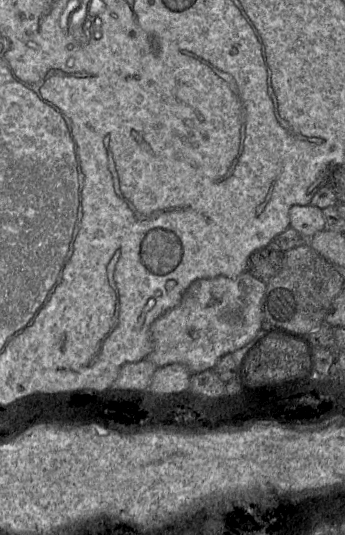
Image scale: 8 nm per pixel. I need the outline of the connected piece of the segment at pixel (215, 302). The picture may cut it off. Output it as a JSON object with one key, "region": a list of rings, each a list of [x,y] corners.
{"region":[[[246,271],[235,278],[217,276],[195,280],[180,302],[151,324],[153,350],[146,358],[157,367],[183,364],[191,374],[214,368],[223,355],[246,345],[263,327],[265,290],[266,283]]]}

